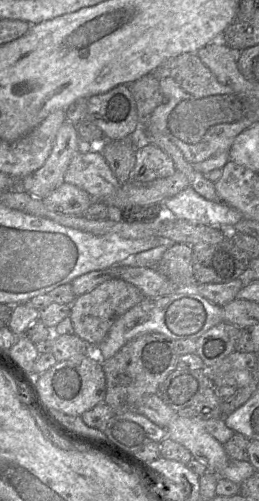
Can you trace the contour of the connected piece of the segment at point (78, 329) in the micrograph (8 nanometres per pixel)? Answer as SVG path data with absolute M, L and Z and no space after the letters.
M112 279L98 285L92 291L77 296L70 305L69 318L73 324L73 334L89 345L99 345L115 320L144 298L145 296L134 285L121 279Z

